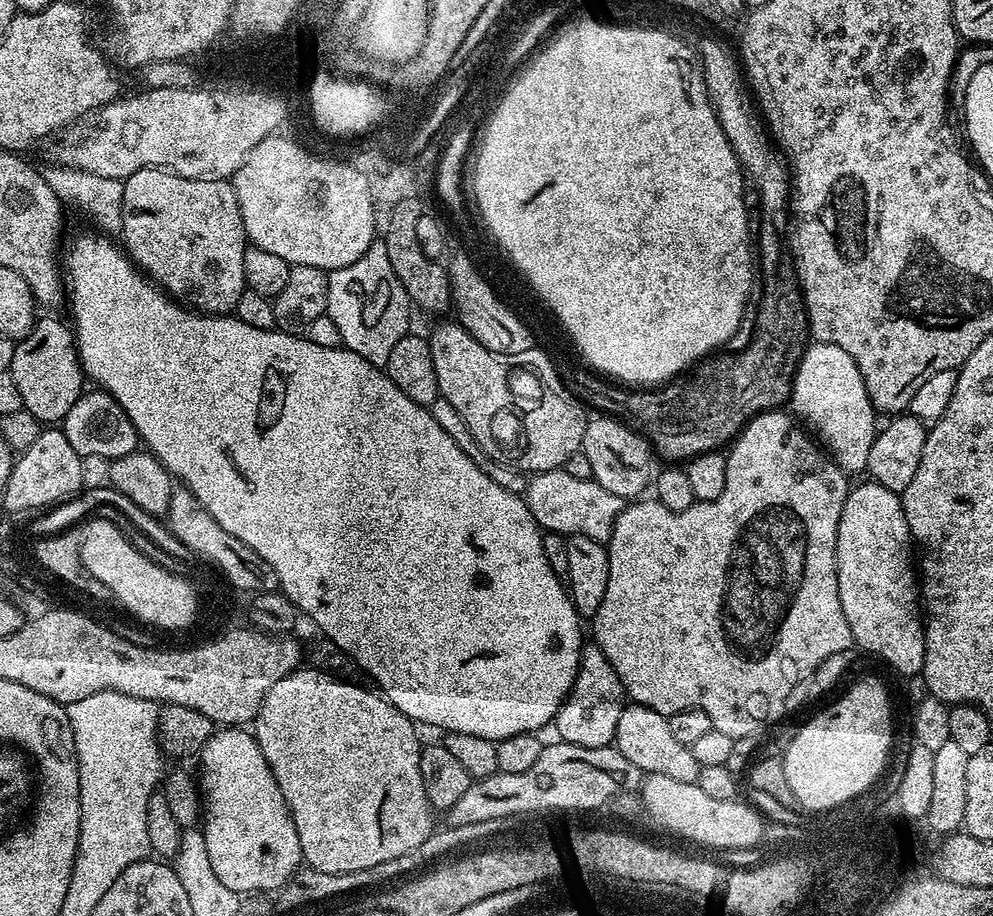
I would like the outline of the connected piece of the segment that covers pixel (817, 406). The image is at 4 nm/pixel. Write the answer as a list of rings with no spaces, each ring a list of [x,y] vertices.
[[[813,343],[805,351],[796,370],[790,404],[796,407],[795,415],[805,425],[809,424],[807,427],[814,433],[815,439],[843,472],[863,473],[867,469],[870,446],[878,431],[878,413],[868,397],[854,358],[850,358],[846,350],[838,350],[838,346],[833,344]]]

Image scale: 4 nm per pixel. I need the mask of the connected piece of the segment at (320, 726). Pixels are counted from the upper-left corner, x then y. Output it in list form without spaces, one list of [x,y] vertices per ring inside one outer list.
[[[297,670],[286,678],[274,682],[270,686],[270,694],[262,702],[260,711],[256,713],[254,721],[254,735],[274,778],[280,787],[284,805],[292,815],[294,826],[298,830],[300,855],[303,863],[310,868],[324,871],[326,874],[340,875],[343,872],[361,872],[367,868],[378,866],[382,862],[390,862],[390,858],[398,858],[407,852],[415,853],[428,840],[432,832],[432,815],[434,809],[428,799],[428,790],[424,787],[424,773],[422,771],[422,743],[416,737],[417,725],[406,714],[402,714],[379,691],[371,687],[359,688],[344,678],[337,678],[331,674],[319,676],[316,672]]]

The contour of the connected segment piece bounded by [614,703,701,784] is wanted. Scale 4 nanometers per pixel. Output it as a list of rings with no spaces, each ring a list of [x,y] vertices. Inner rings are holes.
[[[629,703],[622,710],[622,718],[618,718],[618,730],[614,747],[642,774],[666,774],[666,778],[674,778],[674,782],[695,784],[700,776],[700,764],[694,758],[691,748],[682,746],[682,742],[674,739],[668,725],[668,717],[658,714],[641,704]]]

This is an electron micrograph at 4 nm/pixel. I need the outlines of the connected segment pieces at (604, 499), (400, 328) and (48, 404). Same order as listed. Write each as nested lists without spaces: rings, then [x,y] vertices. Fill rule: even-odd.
[[[563,470],[535,473],[527,481],[522,499],[541,529],[558,532],[565,538],[585,536],[601,542],[611,538],[614,522],[626,506],[625,497],[610,494],[597,480],[570,478]]]
[[[374,242],[356,262],[348,266],[334,268],[328,272],[328,311],[327,316],[338,326],[340,343],[354,354],[366,358],[366,362],[377,366],[387,365],[390,350],[402,337],[409,335],[408,308],[410,301],[402,282],[398,282],[398,274],[394,274],[394,266],[390,266],[390,254],[386,254],[383,242]]]
[[[41,315],[30,334],[26,334],[18,341],[10,371],[14,378],[14,386],[18,386],[18,394],[22,394],[23,411],[30,413],[44,426],[56,426],[63,422],[66,414],[70,414],[70,406],[78,402],[86,388],[86,373],[80,363],[80,354],[76,351],[73,329],[69,325],[67,328],[62,321],[55,320],[52,316]]]

